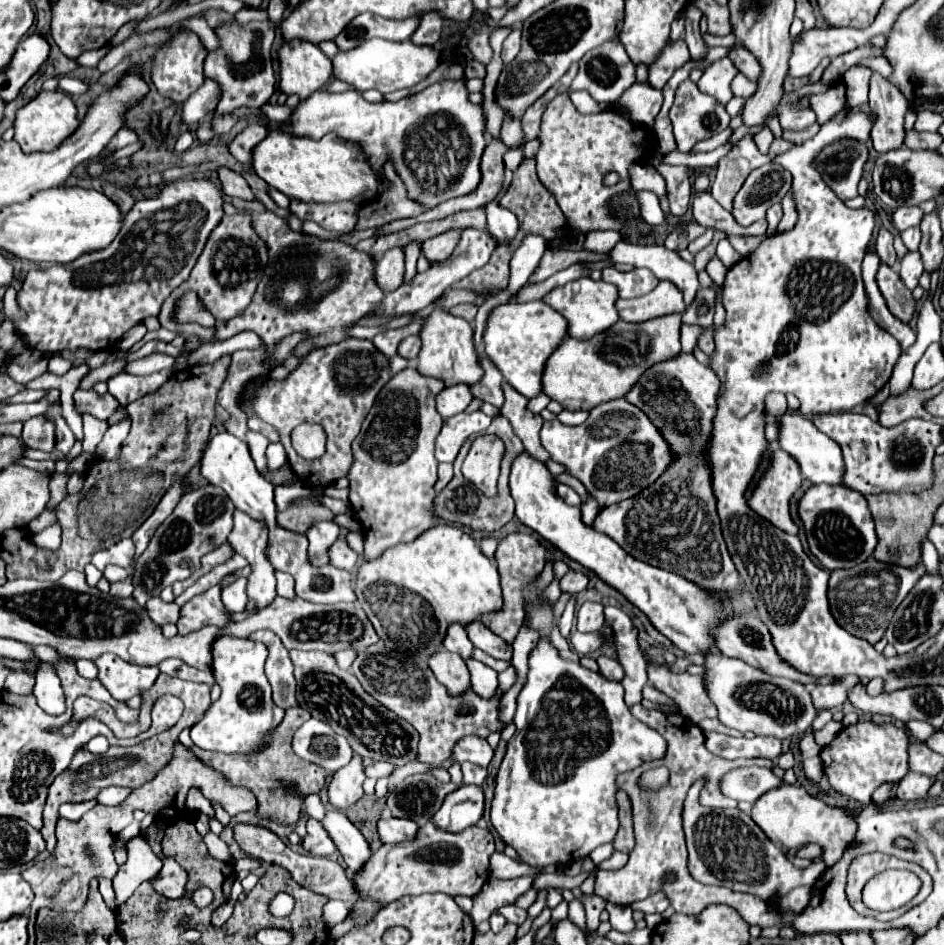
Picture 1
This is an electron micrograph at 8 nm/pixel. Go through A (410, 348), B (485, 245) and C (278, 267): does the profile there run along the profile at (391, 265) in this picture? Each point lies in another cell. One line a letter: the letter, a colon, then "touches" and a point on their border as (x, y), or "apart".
A: apart
B: touches (395, 289)
C: touches (376, 279)

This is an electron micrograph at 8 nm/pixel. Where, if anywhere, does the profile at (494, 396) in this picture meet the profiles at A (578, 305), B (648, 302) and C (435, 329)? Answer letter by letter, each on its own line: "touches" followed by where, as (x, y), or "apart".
A: apart
B: apart
C: touches (478, 380)

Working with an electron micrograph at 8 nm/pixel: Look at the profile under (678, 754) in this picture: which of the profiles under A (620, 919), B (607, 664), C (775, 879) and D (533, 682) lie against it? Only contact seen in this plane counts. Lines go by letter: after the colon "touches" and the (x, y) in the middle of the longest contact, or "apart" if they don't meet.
A: touches (618, 904)
B: apart
C: touches (682, 824)
D: touches (651, 759)

